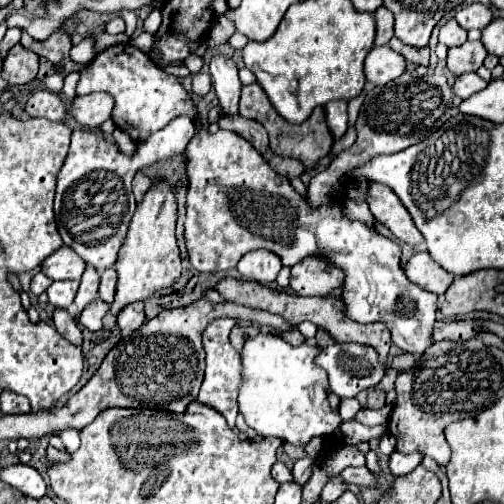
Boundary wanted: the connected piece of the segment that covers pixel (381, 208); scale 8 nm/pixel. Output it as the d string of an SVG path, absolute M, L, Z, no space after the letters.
M377 182L371 184L371 190L367 194L367 204L375 220L387 226L397 240L415 248L423 244L423 236L419 234L419 230L415 230L411 214L407 214L407 208L399 202L399 198L395 198L395 192L389 190L389 186L381 186Z

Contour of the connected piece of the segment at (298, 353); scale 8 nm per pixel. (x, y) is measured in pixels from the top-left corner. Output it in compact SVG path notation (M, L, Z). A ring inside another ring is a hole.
M259 332L255 338L247 338L241 358L243 358L243 384L239 390L239 412L243 412L245 422L257 430L261 436L275 436L293 446L307 446L313 436L329 436L339 424L339 396L331 392L327 380L311 380L313 376L325 378L323 370L313 364L315 354L321 348L301 344L293 348L279 334Z

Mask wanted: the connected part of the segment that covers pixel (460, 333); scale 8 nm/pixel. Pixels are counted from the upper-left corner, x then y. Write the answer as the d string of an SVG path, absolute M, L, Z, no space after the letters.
M437 320L435 322L435 340L469 340L477 334L481 326L471 320Z

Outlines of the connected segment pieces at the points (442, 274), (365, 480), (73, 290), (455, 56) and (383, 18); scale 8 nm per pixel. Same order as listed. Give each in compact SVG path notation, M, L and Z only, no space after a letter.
M427 252L413 254L405 264L405 274L413 284L437 296L443 296L455 278L451 272L443 270Z
M363 466L363 468L345 468L341 472L341 478L345 484L355 484L355 486L375 486L373 474Z
M63 280L63 282L53 282L47 288L47 296L49 296L49 304L53 304L55 308L67 308L75 294L77 294L77 286L79 282L75 280Z
M465 42L461 46L455 46L455 48L449 48L449 54L447 54L447 68L479 68L483 64L487 56L487 50L483 46L483 42Z
M381 6L373 12L375 16L375 22L377 22L377 38L375 38L375 46L383 46L387 44L391 38L393 38L393 14Z

